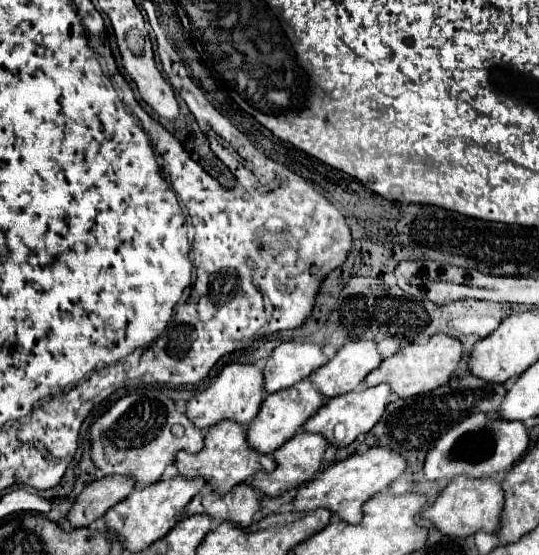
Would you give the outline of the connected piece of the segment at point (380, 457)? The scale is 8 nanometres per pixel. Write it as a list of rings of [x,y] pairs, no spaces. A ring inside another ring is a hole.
[[[369,447],[365,453],[355,453],[339,463],[333,463],[323,473],[319,473],[311,483],[299,489],[295,497],[295,509],[313,511],[319,507],[327,507],[343,521],[359,523],[363,519],[363,503],[369,501],[379,491],[389,489],[389,485],[405,471],[405,467],[407,459],[399,451],[391,447]]]

